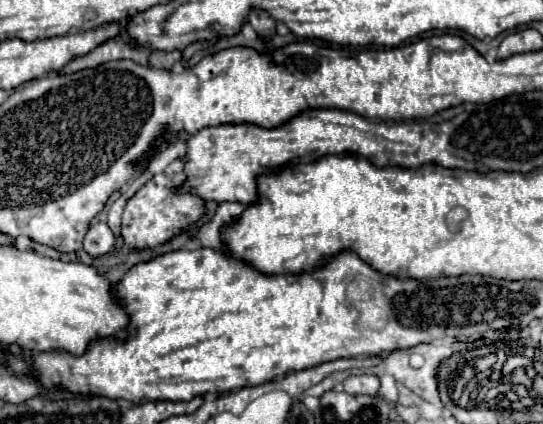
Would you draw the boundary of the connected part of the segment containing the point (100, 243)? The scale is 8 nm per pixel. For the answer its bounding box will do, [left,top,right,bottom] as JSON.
[84,223,114,257]

